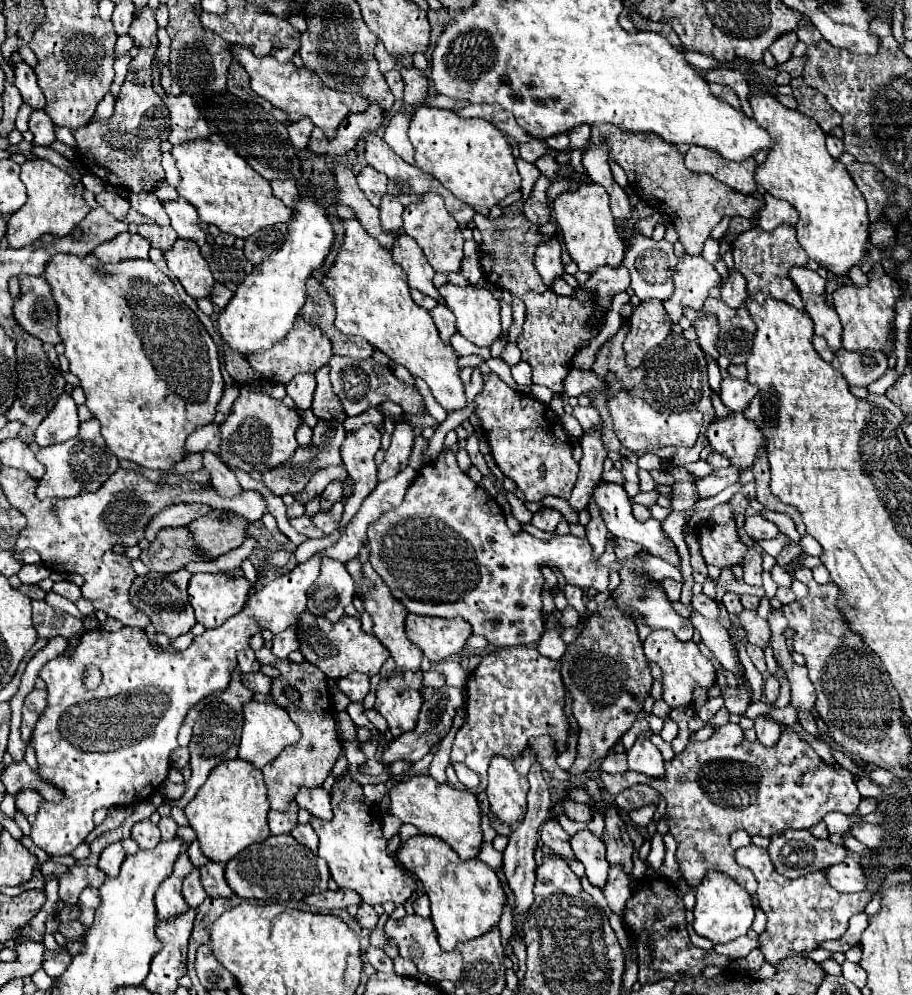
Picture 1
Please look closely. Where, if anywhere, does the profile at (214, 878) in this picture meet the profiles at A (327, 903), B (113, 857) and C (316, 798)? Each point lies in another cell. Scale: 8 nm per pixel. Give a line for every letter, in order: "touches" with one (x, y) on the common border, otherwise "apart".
A: apart
B: apart
C: apart

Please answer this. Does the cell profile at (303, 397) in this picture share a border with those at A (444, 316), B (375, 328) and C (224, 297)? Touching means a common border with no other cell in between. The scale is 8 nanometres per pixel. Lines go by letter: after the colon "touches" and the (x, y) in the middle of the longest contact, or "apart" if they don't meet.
A: apart
B: apart
C: apart

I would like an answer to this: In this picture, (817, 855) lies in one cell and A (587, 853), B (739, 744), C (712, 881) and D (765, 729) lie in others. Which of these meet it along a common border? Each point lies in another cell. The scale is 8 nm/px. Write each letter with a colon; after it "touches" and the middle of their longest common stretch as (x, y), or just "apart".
A: apart
B: touches (788, 829)
C: apart
D: apart

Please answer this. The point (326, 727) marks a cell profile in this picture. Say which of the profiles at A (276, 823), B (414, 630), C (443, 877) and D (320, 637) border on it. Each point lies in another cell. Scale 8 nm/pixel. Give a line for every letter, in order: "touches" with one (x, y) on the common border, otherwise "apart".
A: touches (282, 811)
B: apart
C: apart
D: touches (317, 667)

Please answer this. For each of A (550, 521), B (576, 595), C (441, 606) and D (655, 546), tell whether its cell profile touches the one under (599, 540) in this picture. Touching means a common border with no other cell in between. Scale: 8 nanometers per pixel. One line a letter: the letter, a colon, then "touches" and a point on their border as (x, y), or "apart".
A: apart
B: apart
C: touches (592, 549)
D: touches (601, 516)

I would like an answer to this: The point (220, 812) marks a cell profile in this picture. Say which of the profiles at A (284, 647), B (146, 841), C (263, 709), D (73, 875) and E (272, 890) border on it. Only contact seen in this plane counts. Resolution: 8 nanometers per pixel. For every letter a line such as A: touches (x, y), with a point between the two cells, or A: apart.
A: apart
B: apart
C: touches (250, 762)
D: apart
E: touches (246, 847)

